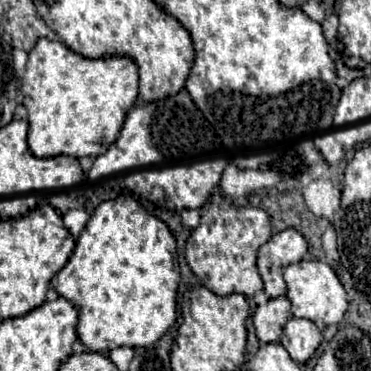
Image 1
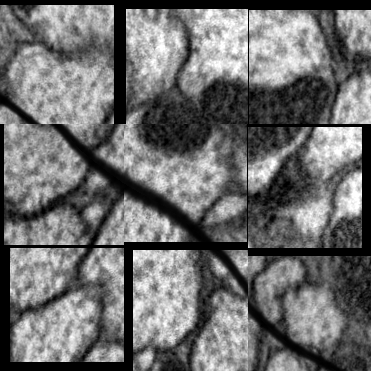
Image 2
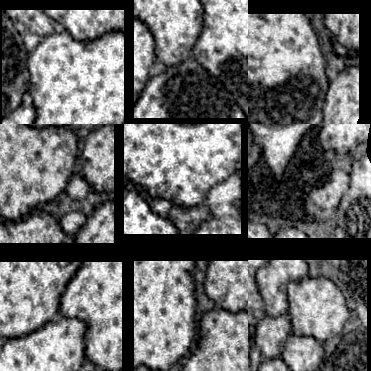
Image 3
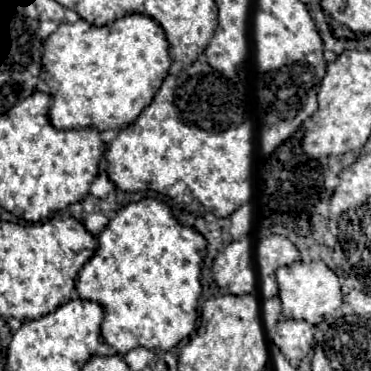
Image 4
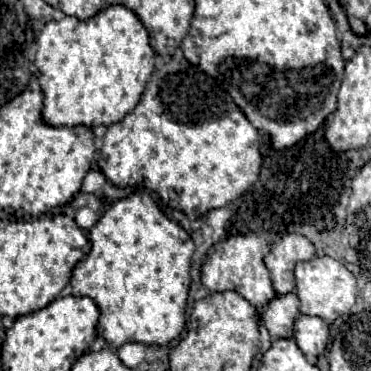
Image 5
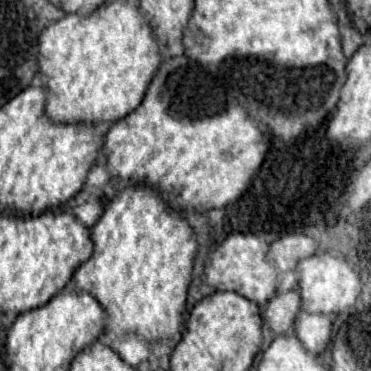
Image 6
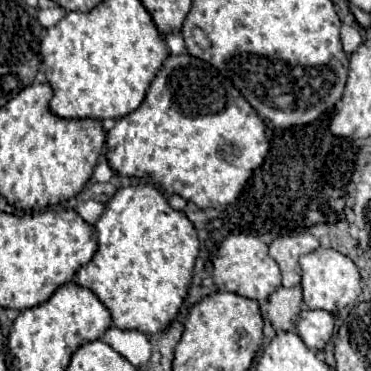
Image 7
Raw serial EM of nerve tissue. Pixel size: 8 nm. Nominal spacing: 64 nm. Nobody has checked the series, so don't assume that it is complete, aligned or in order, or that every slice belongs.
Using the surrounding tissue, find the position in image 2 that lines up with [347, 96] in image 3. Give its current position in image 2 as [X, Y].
[357, 98]

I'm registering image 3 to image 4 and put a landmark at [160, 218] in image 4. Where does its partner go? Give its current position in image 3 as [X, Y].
[139, 204]

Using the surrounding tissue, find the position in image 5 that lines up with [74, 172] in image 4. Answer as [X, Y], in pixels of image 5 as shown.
[63, 172]

